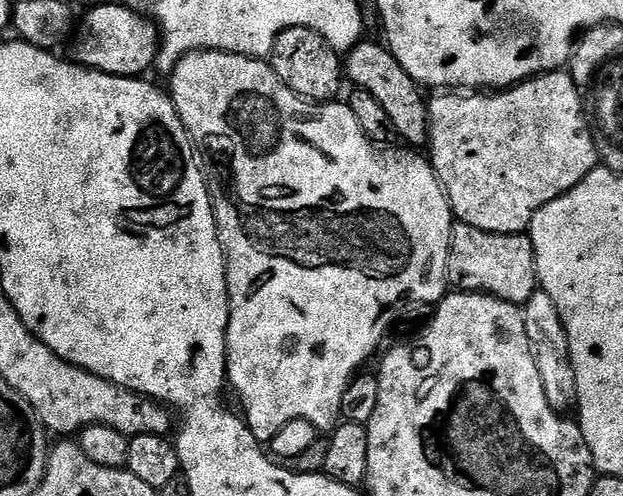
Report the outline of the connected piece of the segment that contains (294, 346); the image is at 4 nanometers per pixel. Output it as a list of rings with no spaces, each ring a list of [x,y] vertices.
[[[195,50],[193,53],[179,59],[174,70],[169,75],[169,81],[171,81],[171,87],[169,87],[171,103],[174,104],[181,116],[181,124],[187,129],[187,135],[191,137],[198,157],[201,159],[202,169],[205,171],[207,190],[211,193],[211,206],[215,209],[215,226],[219,230],[219,243],[223,246],[223,254],[227,258],[227,297],[231,312],[227,321],[227,381],[230,389],[235,389],[239,393],[240,400],[243,401],[244,411],[242,410],[242,413],[245,415],[247,427],[261,444],[270,443],[271,438],[277,436],[277,432],[281,432],[281,428],[285,428],[285,424],[289,424],[289,420],[309,420],[315,425],[316,431],[330,432],[341,421],[343,413],[341,400],[345,396],[345,388],[351,383],[352,378],[355,377],[360,367],[362,367],[359,365],[382,344],[383,337],[387,334],[387,329],[394,324],[395,317],[399,314],[399,306],[419,306],[422,302],[438,304],[443,301],[445,295],[448,293],[453,215],[447,194],[444,192],[442,184],[439,183],[439,178],[435,175],[435,170],[431,167],[430,161],[424,155],[423,158],[419,155],[422,153],[416,152],[411,148],[403,148],[407,150],[392,149],[390,151],[390,153],[392,152],[391,158],[386,158],[383,155],[386,153],[376,143],[368,140],[365,132],[361,132],[361,124],[357,124],[357,116],[353,116],[350,105],[346,101],[309,102],[305,98],[299,98],[289,87],[281,84],[277,72],[273,72],[273,68],[266,61],[257,58],[246,58],[244,54],[226,54],[223,50]]]

